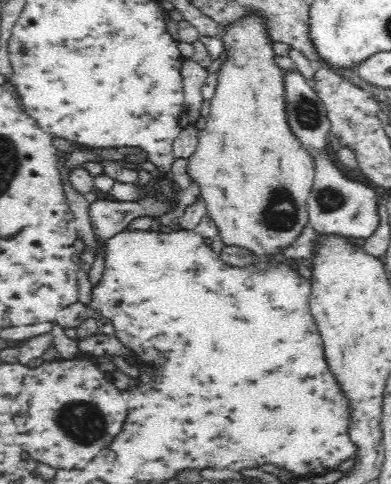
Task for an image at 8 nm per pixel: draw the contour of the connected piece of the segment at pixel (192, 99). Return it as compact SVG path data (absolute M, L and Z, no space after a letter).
M182 59L180 73L183 82L183 102L187 107L185 124L192 124L201 117L200 108L203 102L201 87L206 83L207 69L191 59Z

